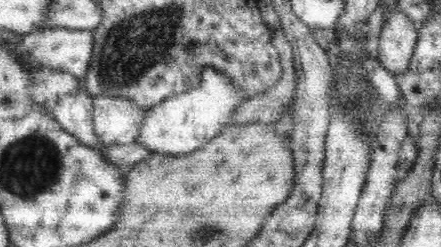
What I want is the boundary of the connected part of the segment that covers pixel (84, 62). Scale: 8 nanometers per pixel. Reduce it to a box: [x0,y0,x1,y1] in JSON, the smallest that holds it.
[21,28,94,81]

